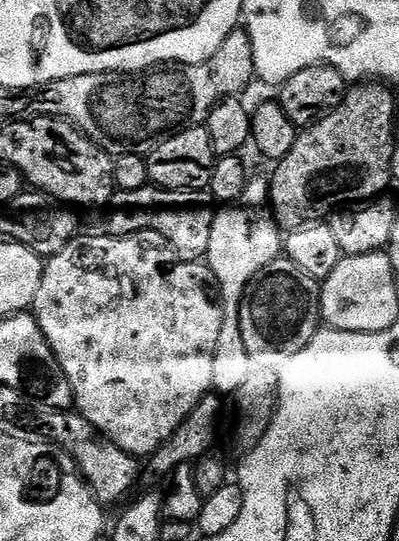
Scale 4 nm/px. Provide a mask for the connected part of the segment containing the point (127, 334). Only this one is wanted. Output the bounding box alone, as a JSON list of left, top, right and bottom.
[30,235,222,459]

